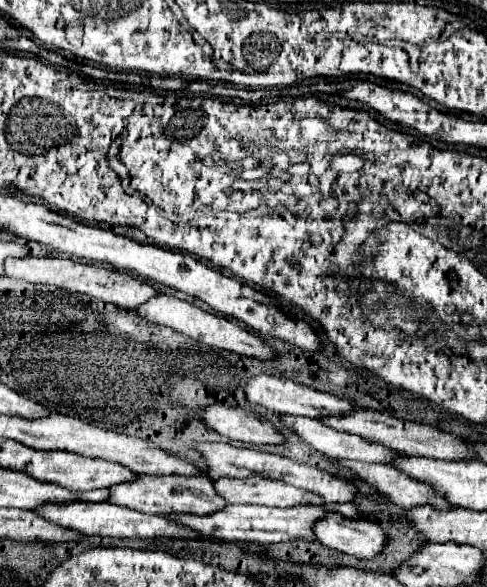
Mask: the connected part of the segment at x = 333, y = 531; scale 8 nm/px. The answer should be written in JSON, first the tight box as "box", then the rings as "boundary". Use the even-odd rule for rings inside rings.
{"box":[315,513,389,561],"boundary":[[[329,513],[329,517],[325,515],[321,521],[317,521],[315,533],[317,541],[321,541],[325,547],[363,561],[377,557],[389,539],[379,525],[369,521],[351,521],[339,517],[339,513]]]}

